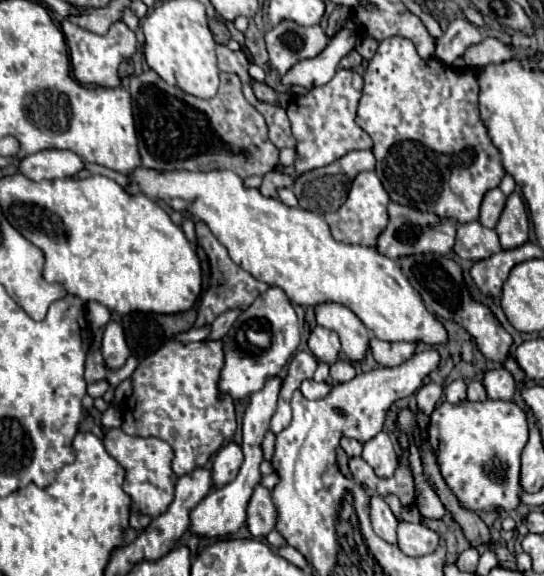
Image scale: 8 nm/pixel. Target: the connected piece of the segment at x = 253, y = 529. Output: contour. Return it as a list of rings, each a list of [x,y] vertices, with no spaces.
[[[258,485],[250,497],[248,503],[248,517],[246,517],[246,525],[248,531],[252,533],[252,537],[266,537],[276,523],[276,511],[272,505],[272,497],[270,491],[262,485]]]

